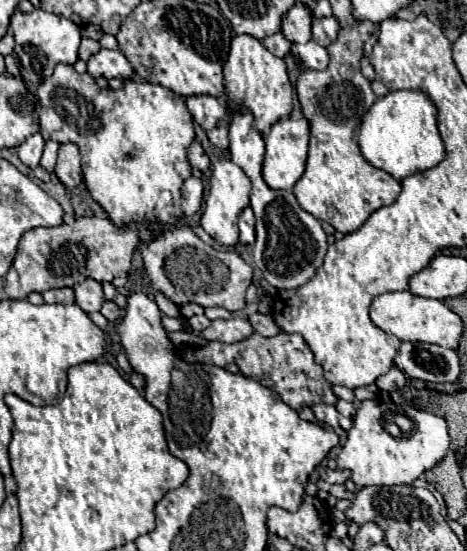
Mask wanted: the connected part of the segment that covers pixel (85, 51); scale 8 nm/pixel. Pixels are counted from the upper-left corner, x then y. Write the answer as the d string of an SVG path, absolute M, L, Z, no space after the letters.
M82 38L82 44L80 44L80 50L78 50L78 58L80 60L88 60L92 54L96 54L100 50L100 44L96 40L90 40L90 38Z

